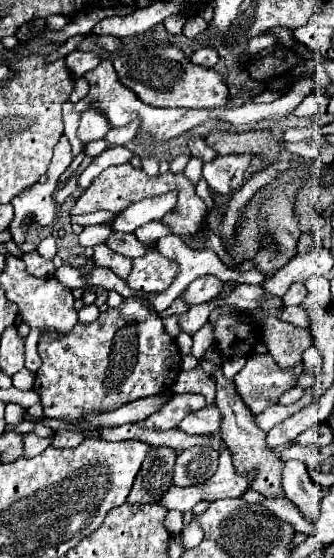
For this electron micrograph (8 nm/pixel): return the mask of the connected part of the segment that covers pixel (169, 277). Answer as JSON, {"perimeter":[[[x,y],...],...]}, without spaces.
{"perimeter":[[[154,244],[148,246],[148,254],[132,260],[132,274],[128,278],[130,288],[140,292],[164,292],[176,278],[178,264],[164,258]]]}

